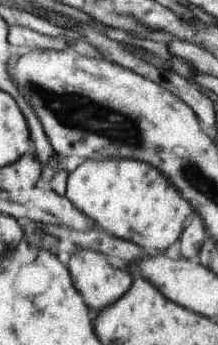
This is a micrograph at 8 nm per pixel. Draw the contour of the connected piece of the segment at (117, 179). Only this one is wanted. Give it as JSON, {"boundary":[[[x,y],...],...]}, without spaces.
{"boundary":[[[87,159],[75,171],[68,173],[67,193],[65,197],[71,201],[73,207],[83,215],[87,215],[97,226],[113,236],[137,243],[147,249],[167,249],[180,238],[184,227],[193,215],[191,203],[177,191],[171,181],[153,169],[151,165],[143,165],[139,161],[127,159]]]}

